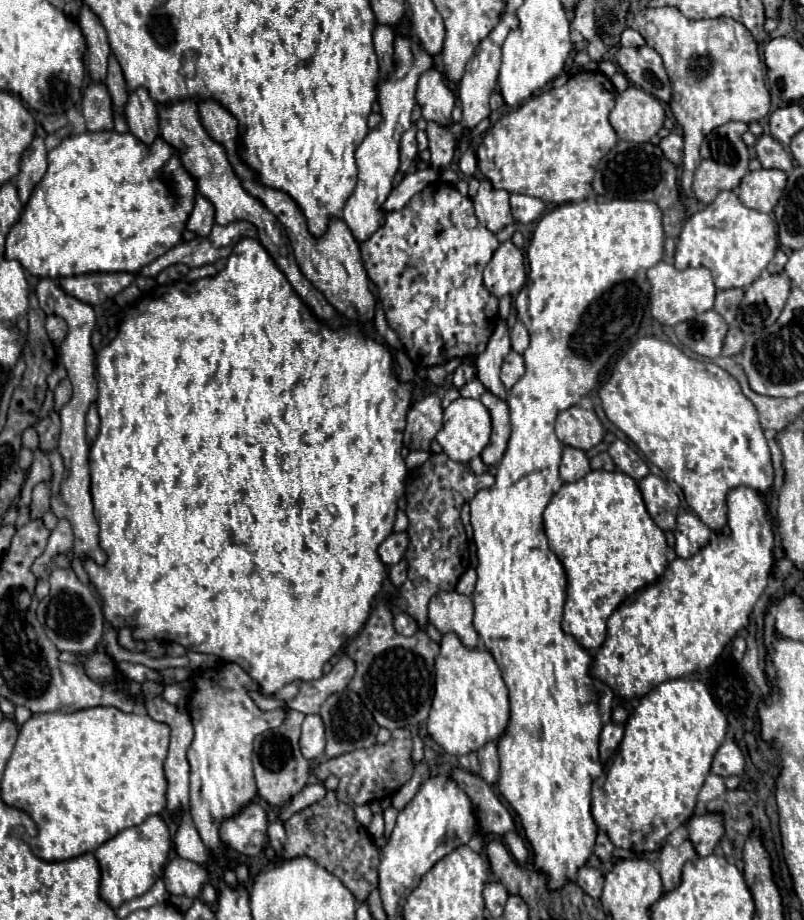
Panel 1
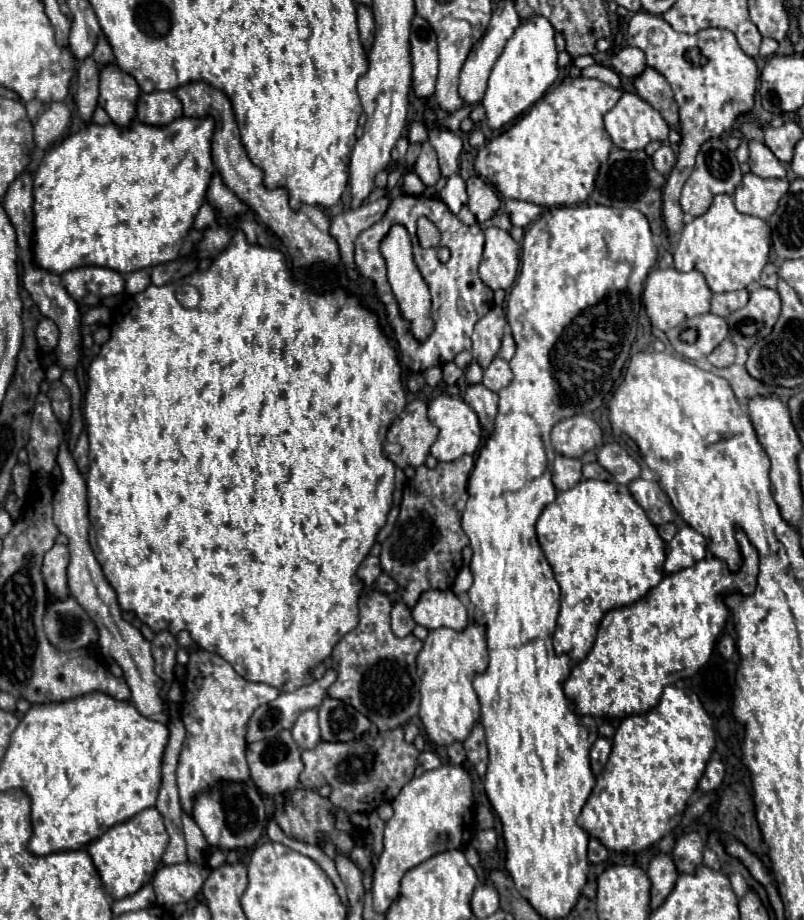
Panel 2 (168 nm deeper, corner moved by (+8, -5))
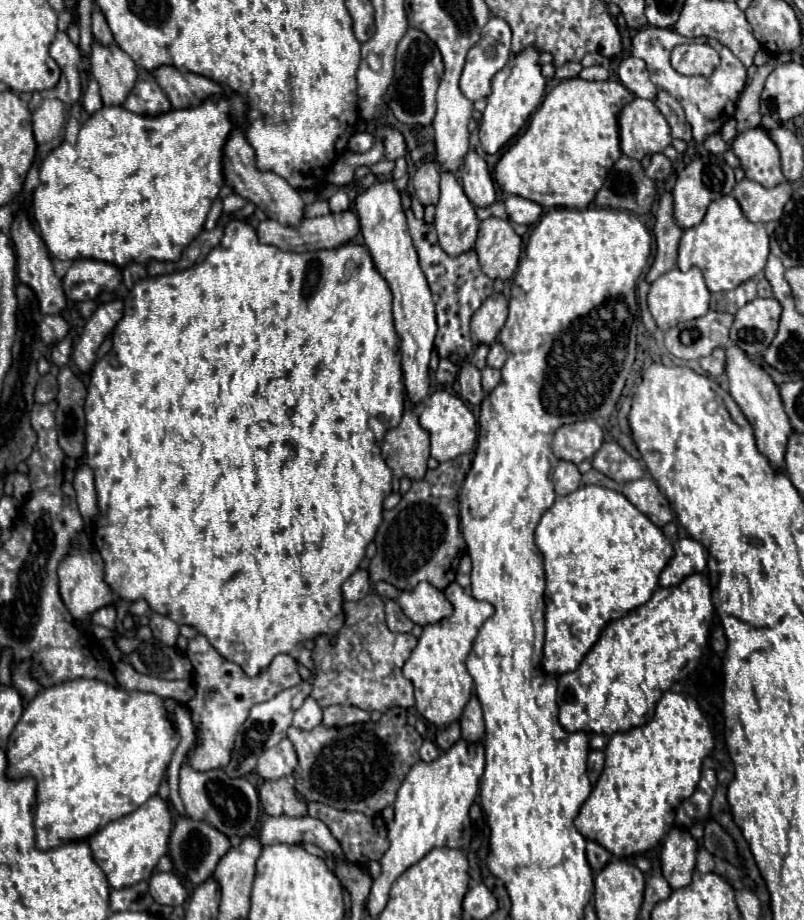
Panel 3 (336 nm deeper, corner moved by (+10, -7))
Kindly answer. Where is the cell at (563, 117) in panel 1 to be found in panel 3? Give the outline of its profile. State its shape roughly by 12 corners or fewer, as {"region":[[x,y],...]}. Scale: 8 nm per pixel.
{"region":[[559,81],[499,187],[585,209],[621,157],[619,81]]}

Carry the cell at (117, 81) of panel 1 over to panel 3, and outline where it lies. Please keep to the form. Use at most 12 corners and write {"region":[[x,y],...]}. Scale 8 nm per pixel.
{"region":[[99,7],[93,9],[93,35],[101,45],[113,43],[113,33]]}

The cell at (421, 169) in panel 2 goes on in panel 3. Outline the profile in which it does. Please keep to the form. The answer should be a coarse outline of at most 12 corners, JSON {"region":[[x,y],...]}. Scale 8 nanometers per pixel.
{"region":[[425,161],[413,177],[423,207],[439,201],[439,171]]}

